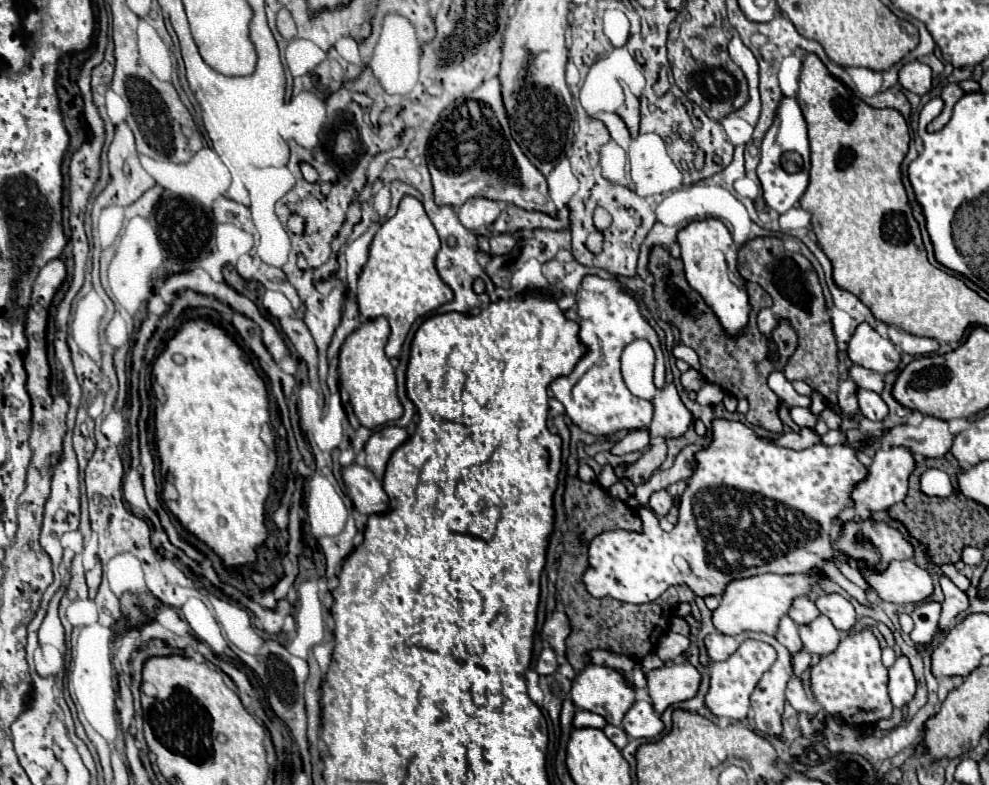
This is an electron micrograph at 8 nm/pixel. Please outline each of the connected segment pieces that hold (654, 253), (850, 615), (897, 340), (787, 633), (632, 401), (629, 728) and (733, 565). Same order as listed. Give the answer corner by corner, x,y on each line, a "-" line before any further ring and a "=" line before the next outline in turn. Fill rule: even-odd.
655,246
649,254
649,272
655,280
653,298
659,306
661,320
675,326
679,330
679,342
685,346
691,346
699,354
699,364
701,364
699,372
703,374
703,378
711,384
721,386
727,394
731,394
735,398
747,398
749,412
745,418
749,424
761,426
773,434
781,434
783,424
777,416
777,394
769,388
767,376
775,370
783,370
787,366
789,358
797,350
797,330
793,328
793,324
789,320
779,320
779,324
771,336
773,336
773,342
779,346
781,356
777,362
769,362
767,360
767,340
757,330
757,324
755,324
757,312
761,310
761,302
763,302
763,308
771,306
769,294
765,294
765,290
761,286
757,286
753,282
745,282
749,306
751,306
749,322
741,330
741,334
731,336
723,330
713,308
709,308
709,304
703,300
703,296
697,290
693,290
689,286
689,282
685,280
681,258
673,258
667,248
=
825,594
817,598
815,606
821,614
831,618
837,630
849,630
855,624
855,610
849,600
845,600
841,594
=
889,326
887,334
889,334
889,340
897,346
899,352
907,352
907,354
931,354
931,352
935,352
939,348
937,340
921,338
921,336
903,332
897,326
=
783,616
781,618
781,624
779,624
779,632
775,636
791,654
799,652
803,648
801,644
801,638
799,638
799,630
797,630
797,624
789,618
789,616
=
587,276
581,284
581,296
583,300
579,302
579,316
581,316
581,332
579,338
581,342
587,346
587,354
579,360
579,364
575,366
575,370
569,376
561,376
557,380
551,382
551,390
555,394
555,398
565,406
565,414
573,420
573,424
577,424
583,432
589,432
593,436
611,436
619,430
641,430
647,428
653,416
653,408
647,400
641,400
637,396
633,396
629,392
629,388
623,382
621,376
621,352
627,344
631,344
637,338
647,340
657,356
657,362
654,366
653,381
657,388
663,388
665,384
665,364
663,364
663,352
659,346
659,338
655,334
655,330
651,328
651,324
647,324
647,320
641,316
637,300
633,296
629,296
627,292
623,292
617,284
617,280
601,280
597,276
=
641,700
627,710
621,728
629,738
655,738
663,730
663,722
655,714
651,702
=
715,420
713,422
713,442
695,454
697,458
697,470
693,472
693,476
687,482
687,490
681,496
681,516
679,516
679,524
673,528
673,532
663,532
660,528
658,518
650,511
647,506
637,508
641,522
643,522
643,530
641,532
627,532
627,530
605,530
601,534
597,534
591,544
589,544
589,566
583,574
583,582
585,588
591,596
595,598
615,598
621,602
629,602
629,604
641,605
653,602
667,588
671,586
689,586
697,596
709,596
709,594
723,594
727,582
731,582
733,578
745,578
745,576
755,576
755,574
807,574
813,570
825,570
825,578
831,582
837,582
847,594
851,594
853,598
857,598
861,604
867,604
867,598
863,594
863,590
859,586
855,586
853,582
849,582
837,568
835,562
835,550
833,550
833,538
837,536
837,528
833,526
833,518
839,516
845,508
851,508
853,504
849,502
849,490
863,480
867,475
867,468
859,462
857,458
857,448
849,446
849,444
839,444
839,446
821,446
815,444
807,450
789,450
789,448
779,448
775,444
769,442
769,438
761,438
757,436
751,428
747,428
741,422
727,422
727,420

